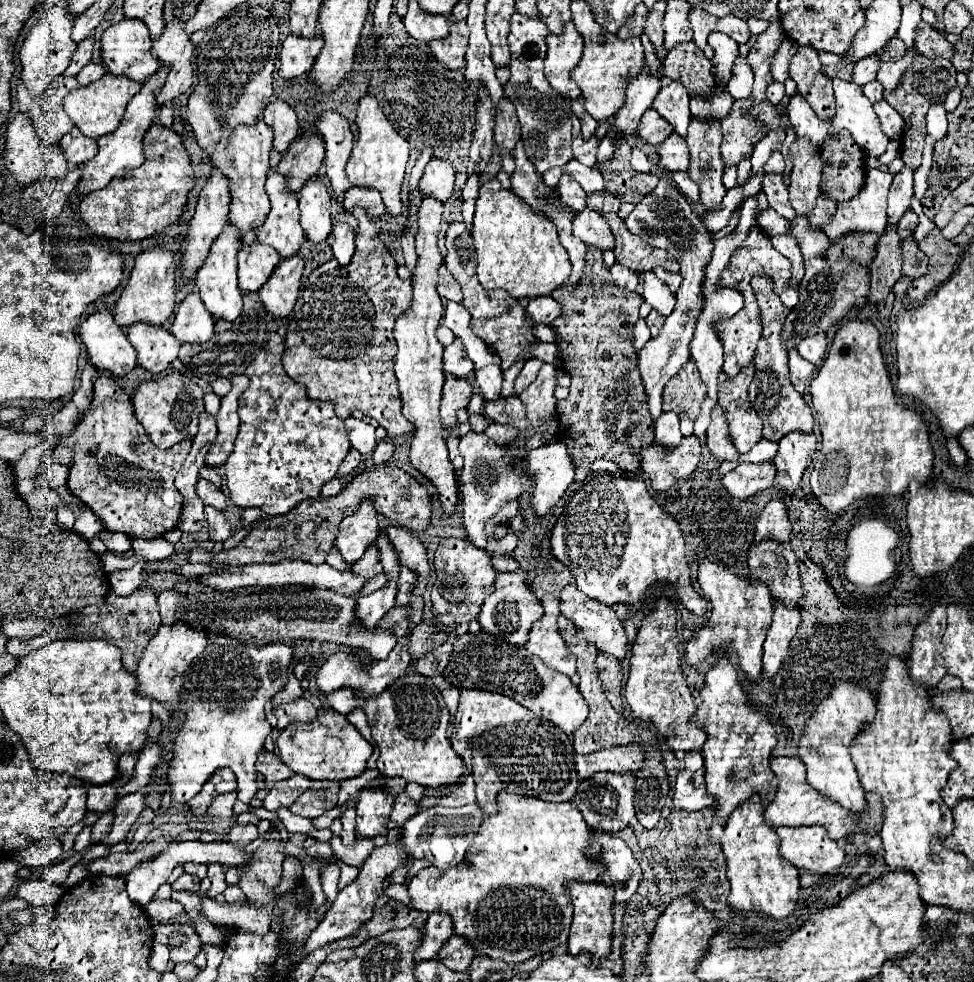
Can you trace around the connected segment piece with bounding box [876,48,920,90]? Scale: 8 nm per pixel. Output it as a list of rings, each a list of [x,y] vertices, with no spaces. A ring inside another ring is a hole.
[[[912,48],[906,52],[906,56],[902,60],[880,64],[876,80],[884,86],[884,90],[896,90],[896,86],[900,86],[900,78],[904,78],[904,70],[908,70],[912,66],[912,62],[916,60],[916,54],[920,54],[920,52],[916,48]]]

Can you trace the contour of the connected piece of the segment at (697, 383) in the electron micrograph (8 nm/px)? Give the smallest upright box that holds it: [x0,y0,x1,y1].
[664,360,704,420]

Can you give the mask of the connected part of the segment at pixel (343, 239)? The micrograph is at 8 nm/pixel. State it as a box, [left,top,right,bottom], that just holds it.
[332,222,356,266]

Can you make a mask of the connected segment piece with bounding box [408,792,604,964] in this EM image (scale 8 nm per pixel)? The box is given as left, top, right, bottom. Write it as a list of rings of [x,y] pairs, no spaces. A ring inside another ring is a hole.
[[[500,792],[498,808],[500,812],[486,818],[478,828],[464,862],[444,872],[436,866],[420,870],[412,878],[412,886],[408,884],[408,896],[412,908],[422,912],[444,912],[452,916],[454,934],[468,938],[476,954],[518,964],[566,944],[572,922],[572,904],[566,884],[570,880],[598,880],[604,874],[604,864],[596,854],[596,846],[588,842],[588,838],[594,834],[592,828],[584,822],[582,814],[572,806],[572,802],[554,804],[538,798]]]

